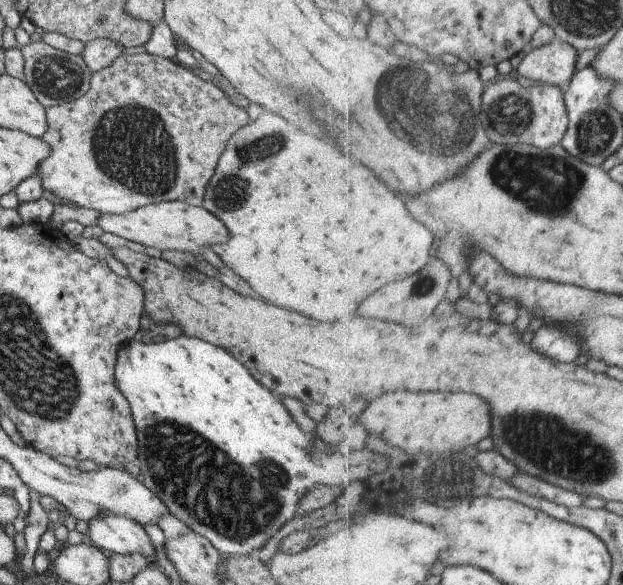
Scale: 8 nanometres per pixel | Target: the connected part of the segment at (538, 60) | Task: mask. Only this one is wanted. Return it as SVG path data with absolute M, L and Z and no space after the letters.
M556 38L545 46L532 49L516 69L519 76L538 83L566 87L578 72L579 53L572 44Z

